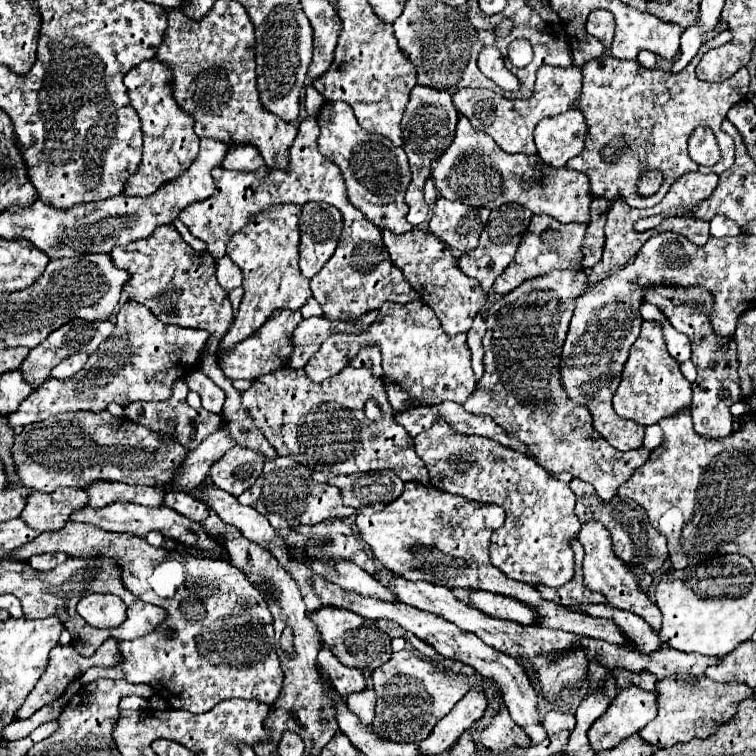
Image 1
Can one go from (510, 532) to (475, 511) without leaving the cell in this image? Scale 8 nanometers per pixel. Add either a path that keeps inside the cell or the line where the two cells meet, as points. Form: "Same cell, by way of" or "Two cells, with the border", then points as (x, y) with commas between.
Two cells, with the border (454, 494), (468, 498), (468, 500), (475, 500), (476, 502), (497, 504), (505, 510), (505, 524), (491, 535), (489, 552)

